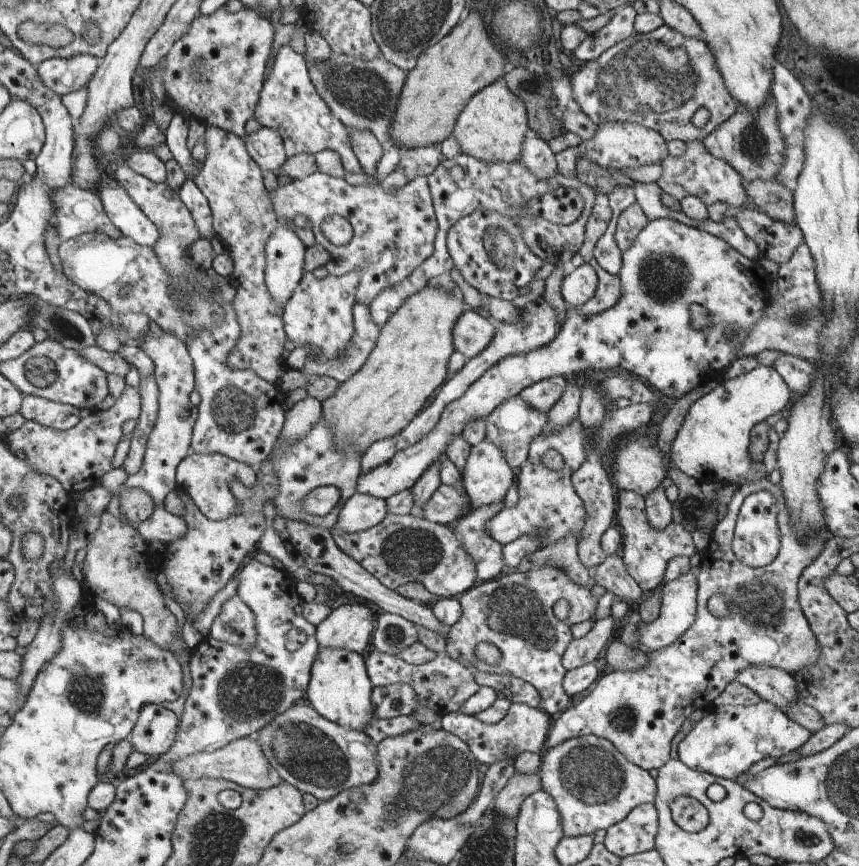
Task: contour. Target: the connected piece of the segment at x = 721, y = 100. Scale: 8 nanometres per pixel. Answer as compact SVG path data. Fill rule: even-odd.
M665 24L650 33L635 31L623 42L618 42L618 45L606 50L601 57L586 62L578 72L571 74L570 82L574 90L574 100L594 124L613 120L632 123L639 121L641 125L657 131L668 141L703 142L708 134L714 132L740 109L740 104L728 94L722 76L718 72L715 57L705 42L700 38L686 37ZM700 108L710 112L710 120L706 126L696 128L692 124L692 117Z

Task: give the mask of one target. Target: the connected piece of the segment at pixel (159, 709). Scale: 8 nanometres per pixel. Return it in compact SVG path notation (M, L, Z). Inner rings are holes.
M146 705L140 713L140 720L128 737L134 751L146 756L165 754L175 742L178 716L162 705Z

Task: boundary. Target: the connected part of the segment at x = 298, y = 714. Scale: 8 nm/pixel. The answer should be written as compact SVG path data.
M308 702L290 706L290 710L278 714L254 735L282 780L302 794L312 794L319 802L330 800L344 790L370 785L380 776L377 744L363 731L350 730L323 718Z

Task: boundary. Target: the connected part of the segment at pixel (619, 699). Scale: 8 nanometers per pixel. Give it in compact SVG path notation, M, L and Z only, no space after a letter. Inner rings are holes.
M764 476L756 482L741 483L734 496L727 501L726 513L720 517L714 527L707 549L701 554L701 565L699 566L701 575L697 579L697 621L673 645L666 646L666 649L663 650L650 652L648 666L644 666L640 670L604 672L598 679L598 684L594 686L594 690L580 704L569 707L558 720L553 722L541 755L566 740L592 734L608 739L630 762L636 763L643 770L660 769L671 760L672 740L686 718L696 710L711 709L714 700L724 692L730 682L735 681L740 670L747 668L748 665L768 666L784 670L794 677L797 675L802 677L810 666L814 666L818 662L820 646L800 608L798 590L802 572L818 558L832 535L825 528L808 532L808 534L800 534L798 530L794 530L794 522L790 520L790 510L786 506L784 490L780 484L770 482L769 476ZM758 490L766 490L776 498L782 546L778 556L772 560L771 564L761 568L751 568L735 558L731 540L734 536L740 505L746 496L758 492ZM714 594L722 594L728 600L730 612L728 616L718 618L708 610L707 600Z

